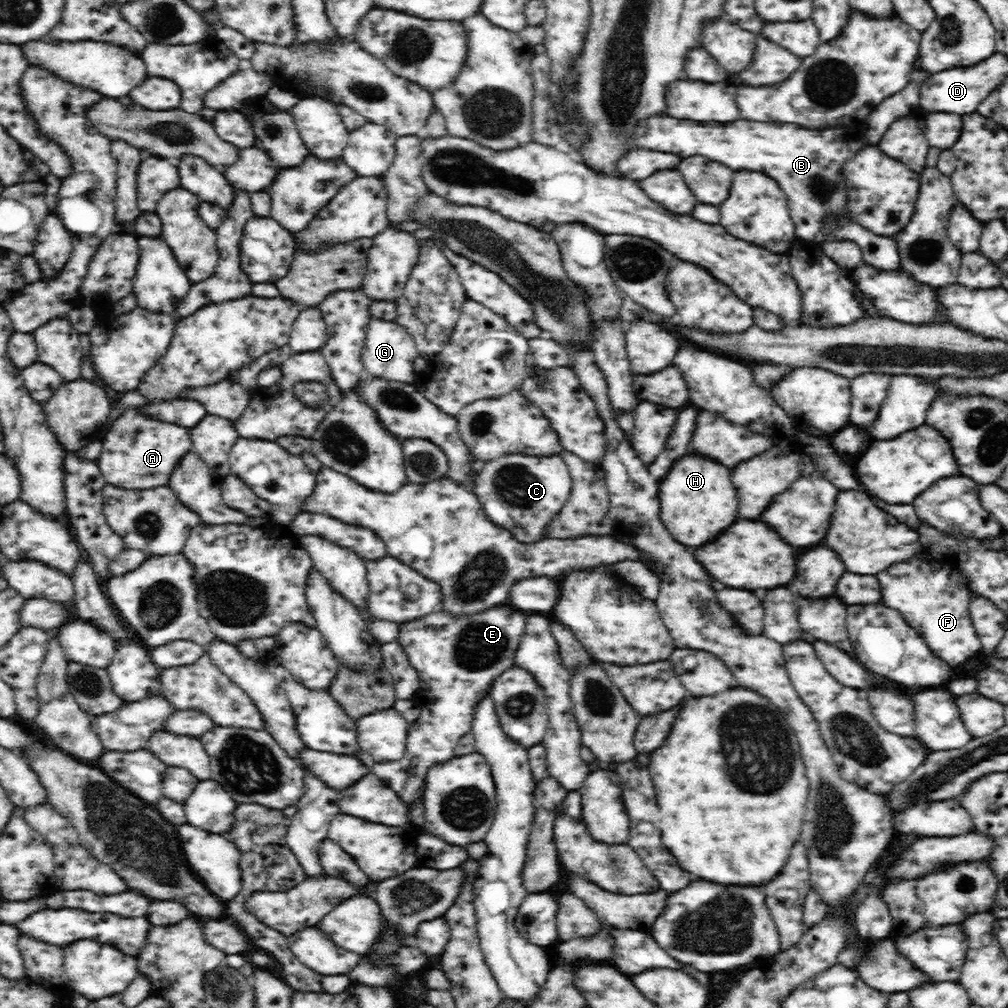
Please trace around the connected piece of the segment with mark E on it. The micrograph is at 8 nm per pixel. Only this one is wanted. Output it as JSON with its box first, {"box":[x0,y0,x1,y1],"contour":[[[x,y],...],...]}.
{"box":[372,606,526,806],"contour":[[[498,606],[498,610],[490,608],[471,614],[451,614],[440,608],[425,617],[400,624],[397,640],[421,680],[413,700],[421,714],[410,724],[402,760],[375,763],[372,774],[388,788],[396,790],[408,806],[416,798],[423,798],[428,769],[455,757],[454,748],[464,734],[471,733],[474,710],[490,692],[494,679],[516,666],[515,654],[525,633],[526,621],[526,614],[520,610]]]}

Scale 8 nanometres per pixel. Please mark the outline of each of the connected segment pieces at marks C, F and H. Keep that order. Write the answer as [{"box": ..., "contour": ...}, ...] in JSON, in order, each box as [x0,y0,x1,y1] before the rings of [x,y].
[{"box":[472,454,571,542],"contour":[[[504,454],[479,463],[472,492],[481,502],[486,517],[499,527],[509,530],[520,542],[542,539],[545,527],[556,518],[558,510],[570,496],[571,476],[561,454]]]},{"box":[878,558,980,666],"contour":[[[914,558],[912,564],[896,568],[894,572],[894,584],[892,576],[888,574],[878,574],[878,580],[882,586],[894,586],[894,588],[882,588],[882,600],[886,606],[896,608],[898,612],[904,612],[902,616],[910,626],[918,630],[918,634],[926,640],[926,644],[932,648],[932,652],[946,660],[950,666],[958,666],[966,662],[966,658],[974,656],[980,652],[980,642],[978,634],[974,634],[974,626],[970,626],[970,599],[971,593],[964,582],[959,580],[959,573],[954,572],[955,568],[950,568],[946,564],[934,562],[934,570],[926,562]]]},{"box":[658,454,738,546],"contour":[[[688,454],[682,460],[678,460],[670,468],[666,478],[662,478],[658,500],[660,501],[660,518],[664,526],[680,544],[686,544],[686,546],[702,546],[714,540],[738,518],[738,504],[736,504],[738,498],[730,482],[730,470],[726,470],[726,466],[718,466],[718,462],[706,462],[706,458],[694,458],[694,454]]]}]

